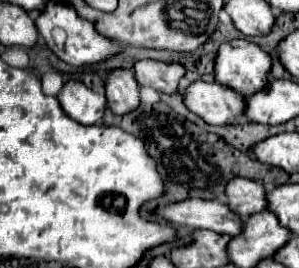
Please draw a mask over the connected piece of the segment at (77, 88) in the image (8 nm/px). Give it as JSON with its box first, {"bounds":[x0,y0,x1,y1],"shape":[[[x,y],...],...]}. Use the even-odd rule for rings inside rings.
{"bounds":[57,79,107,125],"shape":[[[69,79],[63,85],[57,99],[59,99],[63,111],[71,119],[75,119],[83,125],[95,125],[103,117],[103,111],[107,107],[105,95],[93,93],[89,87],[85,87],[81,81],[75,81],[75,79]]]}

